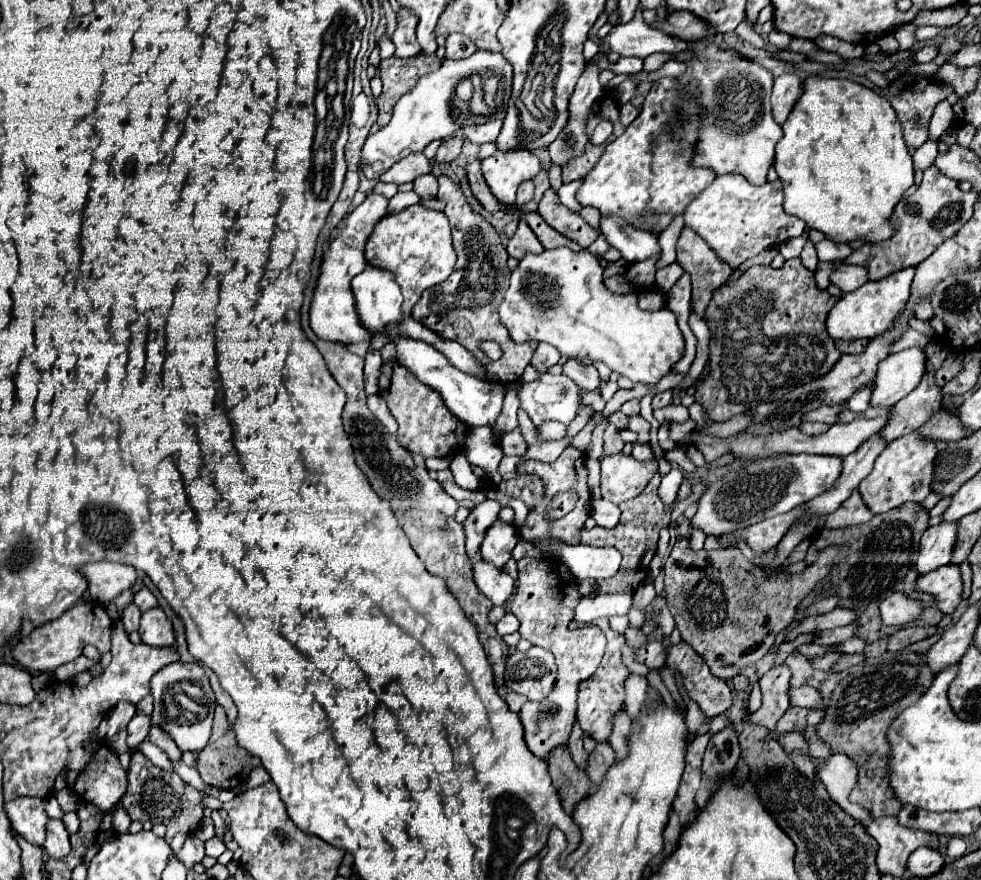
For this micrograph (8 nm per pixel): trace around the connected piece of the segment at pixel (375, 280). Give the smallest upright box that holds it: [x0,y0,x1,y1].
[351,266,403,334]

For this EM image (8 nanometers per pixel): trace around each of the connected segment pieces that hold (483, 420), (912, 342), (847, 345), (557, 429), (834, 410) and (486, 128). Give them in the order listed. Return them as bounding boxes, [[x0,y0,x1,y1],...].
[[391,334,505,426],[891,328,929,354],[835,340,867,354],[537,420,563,440],[803,406,843,426],[463,120,501,144]]

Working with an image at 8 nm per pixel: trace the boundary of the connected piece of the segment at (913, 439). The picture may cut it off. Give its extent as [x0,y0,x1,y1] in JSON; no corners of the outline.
[859,432,937,514]

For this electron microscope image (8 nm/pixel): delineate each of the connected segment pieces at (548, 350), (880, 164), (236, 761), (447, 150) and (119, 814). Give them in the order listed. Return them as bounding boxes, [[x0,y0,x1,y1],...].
[[531,342,561,374],[775,78,913,244],[181,706,261,790],[435,136,463,162],[113,806,131,832]]

